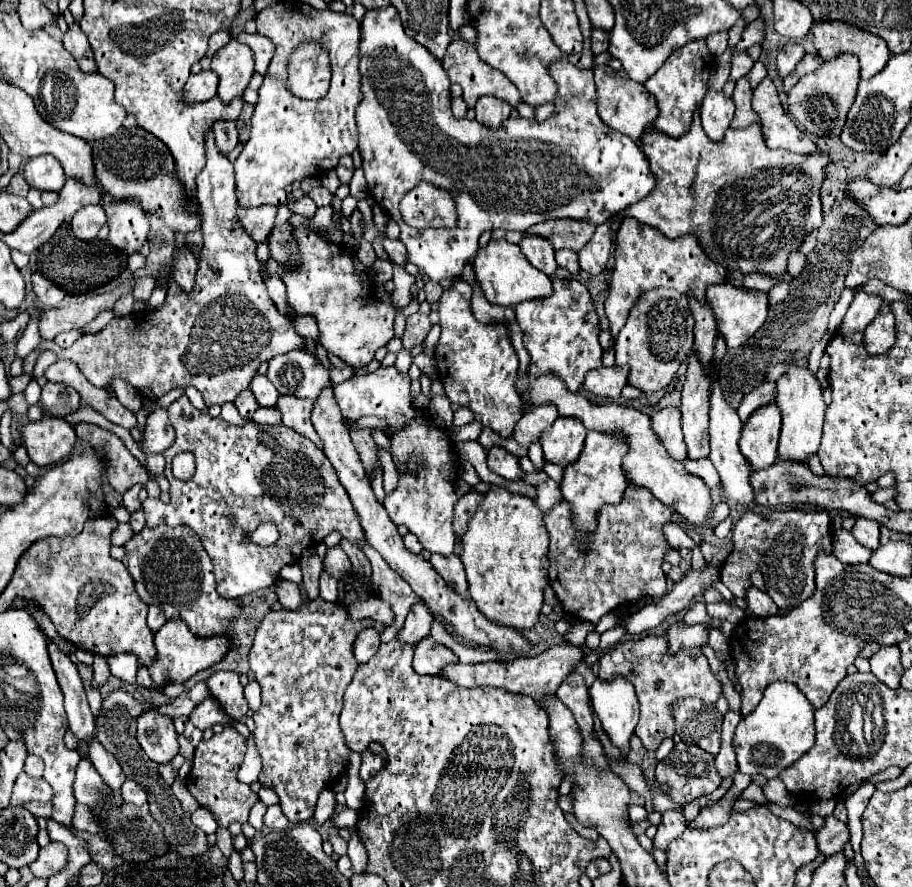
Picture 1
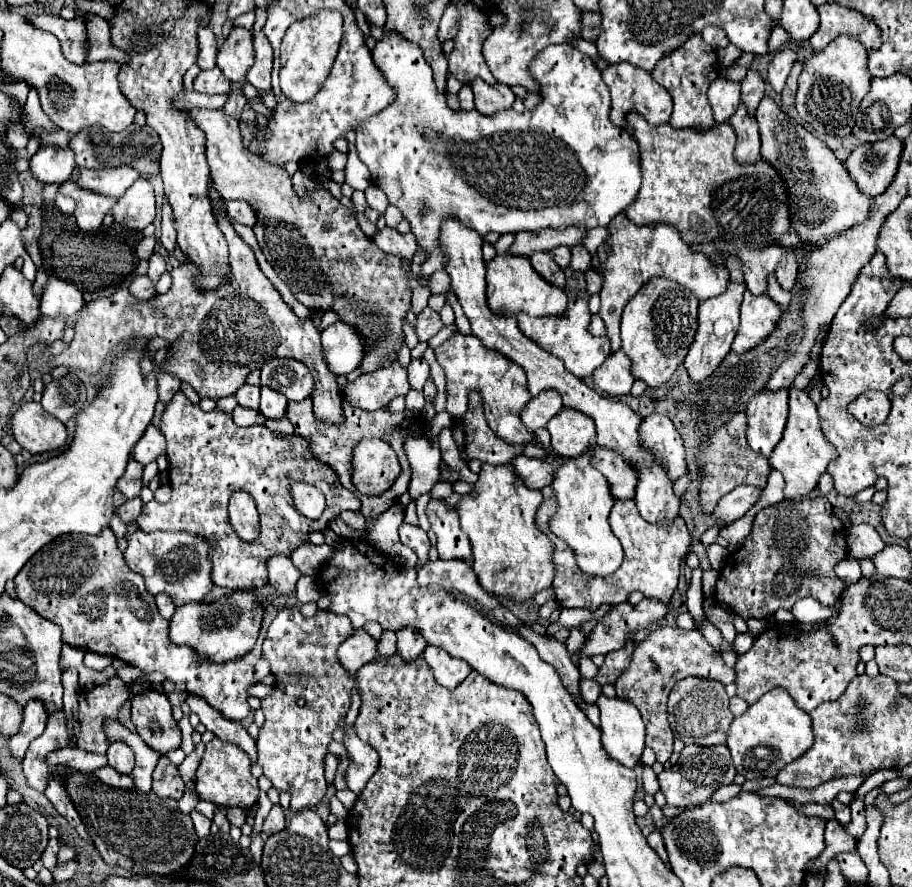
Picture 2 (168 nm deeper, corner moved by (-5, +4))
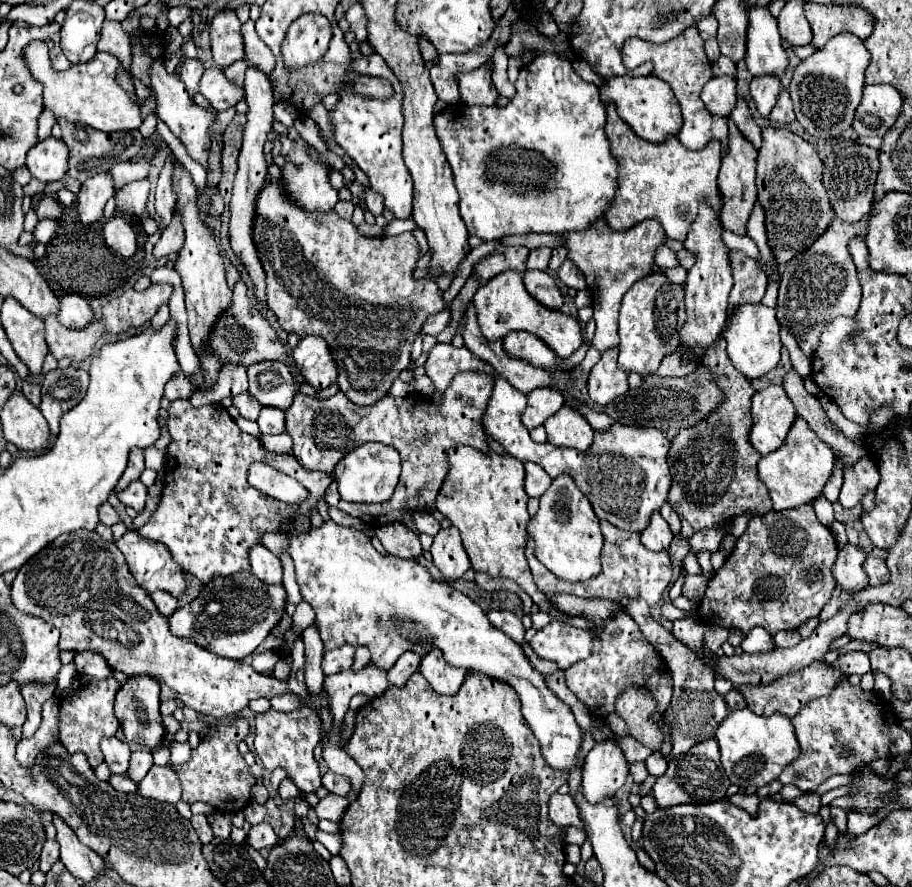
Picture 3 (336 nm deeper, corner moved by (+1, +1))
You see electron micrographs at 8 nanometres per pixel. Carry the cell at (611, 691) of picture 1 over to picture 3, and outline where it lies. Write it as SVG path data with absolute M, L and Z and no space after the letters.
M617 735L595 743L587 753L583 765L583 793L589 803L601 801L605 795L613 795L627 779L629 763L619 747Z

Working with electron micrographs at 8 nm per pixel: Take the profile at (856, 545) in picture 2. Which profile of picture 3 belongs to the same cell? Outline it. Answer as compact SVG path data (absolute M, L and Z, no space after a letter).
M843 545L837 555L837 563L833 565L833 577L839 589L863 589L867 587L867 577L863 569L863 561L867 553L859 545Z

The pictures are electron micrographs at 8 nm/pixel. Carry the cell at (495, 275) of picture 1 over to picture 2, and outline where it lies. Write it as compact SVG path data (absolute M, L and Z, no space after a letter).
M497 254L487 264L487 304L497 316L511 316L527 312L529 316L563 316L567 310L565 290L547 286L535 270L531 270L529 258L519 258L511 254Z

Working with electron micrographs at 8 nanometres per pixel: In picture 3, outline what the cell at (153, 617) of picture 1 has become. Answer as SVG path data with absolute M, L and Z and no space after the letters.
M155 591L155 593L151 593L151 599L153 599L155 607L159 609L159 613L161 613L163 617L169 617L169 615L177 609L177 599L175 599L173 595L165 593L165 591Z

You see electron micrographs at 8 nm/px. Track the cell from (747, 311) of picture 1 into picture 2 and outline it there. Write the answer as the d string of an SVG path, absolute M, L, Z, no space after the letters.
M745 292L741 302L741 326L733 340L733 352L745 354L759 346L777 328L779 320L781 308L777 302L773 302L767 294L753 296Z

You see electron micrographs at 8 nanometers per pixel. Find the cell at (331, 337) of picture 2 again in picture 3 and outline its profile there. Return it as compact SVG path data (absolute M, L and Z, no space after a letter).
M315 335L303 337L299 345L293 349L293 359L309 385L325 389L335 383L337 365L329 353L329 347L325 345L325 341L321 341L321 337Z

